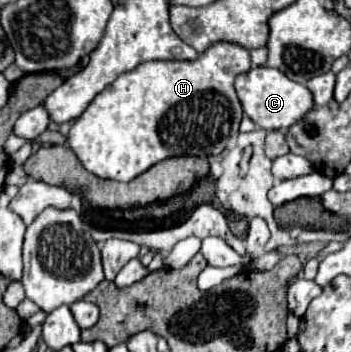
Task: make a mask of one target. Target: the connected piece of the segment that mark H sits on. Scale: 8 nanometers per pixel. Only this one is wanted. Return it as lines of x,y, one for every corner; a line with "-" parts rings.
215,42
193,62
181,60
153,60
141,62
135,70
121,74
109,88
95,96
89,108
75,120
67,142
81,160
81,164
95,176
129,182
143,174
153,164
173,156
201,156
213,158
221,154
231,136
239,132
243,118
241,102
235,94
235,76
251,68
249,50
233,42

